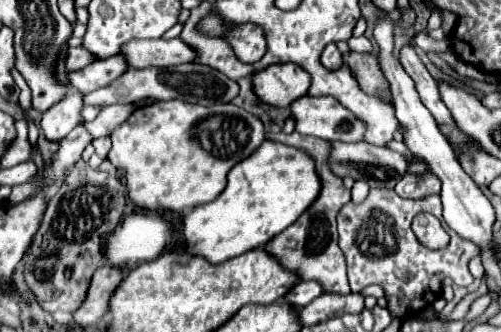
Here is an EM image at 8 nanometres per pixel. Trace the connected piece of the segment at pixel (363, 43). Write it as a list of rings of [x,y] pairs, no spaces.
[[[351,37],[347,43],[349,43],[351,51],[359,51],[359,53],[373,51],[373,43],[367,37]]]

